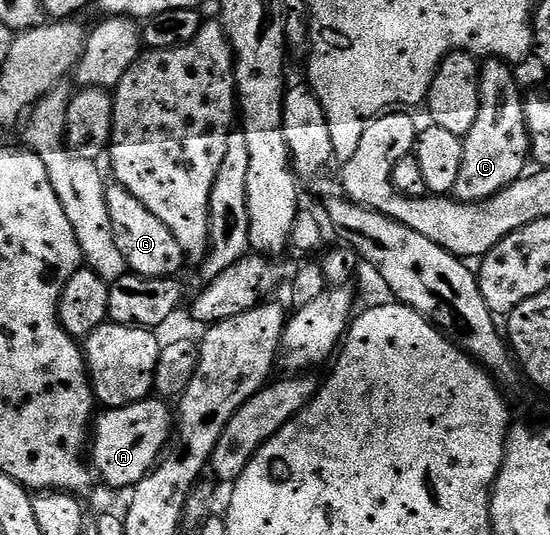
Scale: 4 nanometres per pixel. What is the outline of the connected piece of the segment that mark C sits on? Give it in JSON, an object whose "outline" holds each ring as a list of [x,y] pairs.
{"outline":[[[488,59],[483,62],[480,71],[480,106],[478,107],[478,120],[474,127],[464,137],[464,150],[462,151],[462,171],[458,174],[458,183],[454,183],[451,196],[457,202],[477,203],[489,201],[506,187],[525,176],[524,169],[530,165],[530,150],[532,139],[528,135],[528,120],[524,114],[525,94],[520,94],[520,85],[512,74],[513,66],[504,59]]]}

